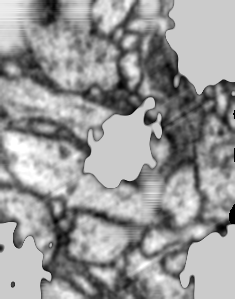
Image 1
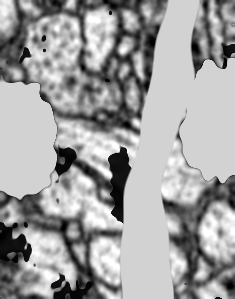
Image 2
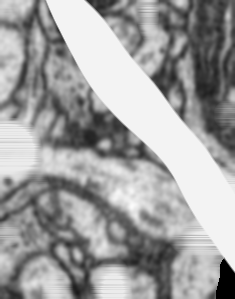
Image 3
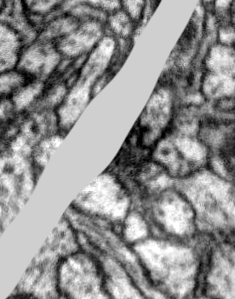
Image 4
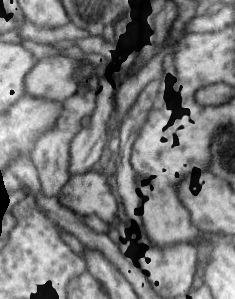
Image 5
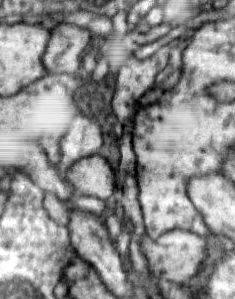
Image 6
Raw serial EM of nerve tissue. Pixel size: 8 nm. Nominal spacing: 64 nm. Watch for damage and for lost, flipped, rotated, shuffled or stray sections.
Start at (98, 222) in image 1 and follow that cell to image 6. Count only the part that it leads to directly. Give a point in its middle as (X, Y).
(178, 256)

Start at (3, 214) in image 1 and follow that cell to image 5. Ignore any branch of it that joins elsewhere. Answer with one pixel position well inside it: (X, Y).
(86, 293)

